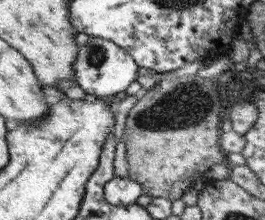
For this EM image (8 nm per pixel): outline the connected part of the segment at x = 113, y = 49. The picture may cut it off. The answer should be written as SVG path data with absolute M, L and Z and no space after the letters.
M89 36L88 44L79 48L73 64L73 73L86 95L94 98L116 99L123 96L132 82L138 79L138 68L130 53L115 42Z

